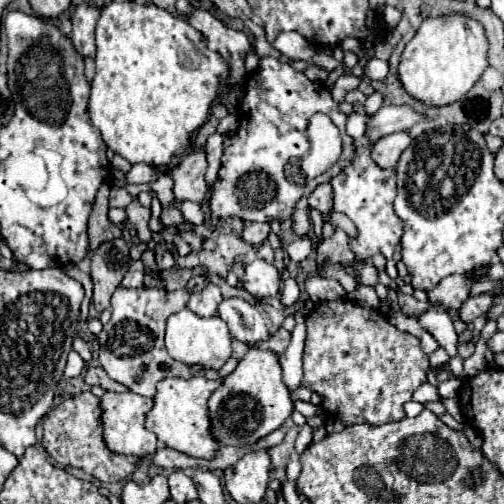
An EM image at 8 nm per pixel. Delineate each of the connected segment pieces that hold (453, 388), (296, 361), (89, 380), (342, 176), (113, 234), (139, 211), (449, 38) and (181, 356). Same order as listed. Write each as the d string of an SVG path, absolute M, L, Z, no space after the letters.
M452 378L452 380L448 380L448 382L442 382L442 384L438 386L438 392L440 392L442 398L456 398L460 384L462 384L462 380Z
M298 308L294 316L296 316L296 328L292 330L292 342L280 360L284 384L288 386L290 392L300 388L300 382L302 382L302 352L304 352L304 338L306 338L302 310Z
M90 366L86 370L86 384L90 384L90 386L102 386L104 390L112 390L112 392L126 392L128 390L126 386L110 380L108 374L100 366Z
M352 114L348 116L348 134L354 138L356 156L352 164L348 164L330 184L334 190L334 212L346 214L358 228L358 238L350 240L354 254L364 260L374 254L382 254L384 258L394 256L394 248L402 236L402 220L394 214L394 198L396 198L396 172L382 170L374 164L370 152L372 142L366 138L366 122L368 114Z
M104 182L98 196L96 196L96 202L94 202L94 208L92 208L92 214L90 214L90 220L88 220L90 252L96 250L102 242L122 236L120 226L112 224L108 218L110 191L111 187L108 182Z
M132 196L132 202L126 206L126 212L128 212L128 220L134 224L134 228L138 232L140 242L146 244L150 242L152 240L152 232L148 228L150 210L138 202L138 196Z
M462 14L426 18L420 24L416 36L406 44L406 48L402 52L402 58L398 64L398 80L412 98L416 98L428 106L446 106L446 104L460 100L480 80L480 74L488 68L486 52L488 52L488 40L484 36L484 28L480 22L466 18Z
M184 308L176 314L172 314L168 318L168 326L166 326L166 348L170 352L170 356L182 364L190 364L190 366L200 366L204 370L212 368L212 370L220 370L226 360L232 354L232 338L230 332L226 332L226 322L220 316L214 318L200 318L196 316L192 310Z

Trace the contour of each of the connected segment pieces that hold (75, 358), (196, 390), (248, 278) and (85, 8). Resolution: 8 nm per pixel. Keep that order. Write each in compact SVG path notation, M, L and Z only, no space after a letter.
M72 350L72 352L68 354L68 362L66 362L66 370L64 370L64 378L68 380L68 378L74 378L74 376L82 374L84 366L86 366L86 362Z
M198 374L190 380L186 378L164 378L158 382L154 406L146 414L146 430L158 436L158 442L164 446L184 452L194 458L212 458L218 450L218 442L210 434L210 420L208 420L208 398L220 386L220 380L208 380L206 376Z
M256 258L252 264L244 266L244 276L242 276L242 288L256 298L266 298L266 296L276 296L280 292L280 274L276 266L266 264L264 260Z
M78 4L72 12L72 44L82 56L94 56L94 28L100 16L100 8L90 4Z

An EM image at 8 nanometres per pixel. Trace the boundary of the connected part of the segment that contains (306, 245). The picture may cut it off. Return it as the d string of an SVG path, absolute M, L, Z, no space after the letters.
M298 238L298 240L294 240L294 242L286 248L290 260L294 260L294 262L302 262L304 258L308 258L310 250L312 250L310 238Z

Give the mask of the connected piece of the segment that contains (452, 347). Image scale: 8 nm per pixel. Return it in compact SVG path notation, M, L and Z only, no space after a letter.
M428 310L418 318L418 322L422 324L422 328L426 328L438 340L438 344L450 354L450 358L454 358L458 354L458 350L456 350L456 332L454 332L452 320L446 312Z

